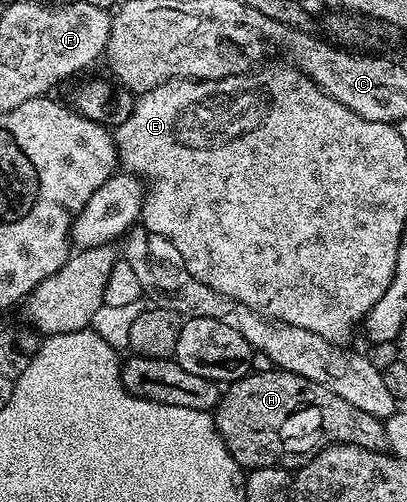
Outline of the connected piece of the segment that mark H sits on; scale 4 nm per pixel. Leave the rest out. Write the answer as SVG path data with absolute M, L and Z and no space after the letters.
M275 368L270 372L249 372L245 378L227 383L214 407L214 421L230 456L245 471L283 463L287 454L308 456L333 444L388 450L381 419L346 404L342 396L314 380L306 380L306 376Z

